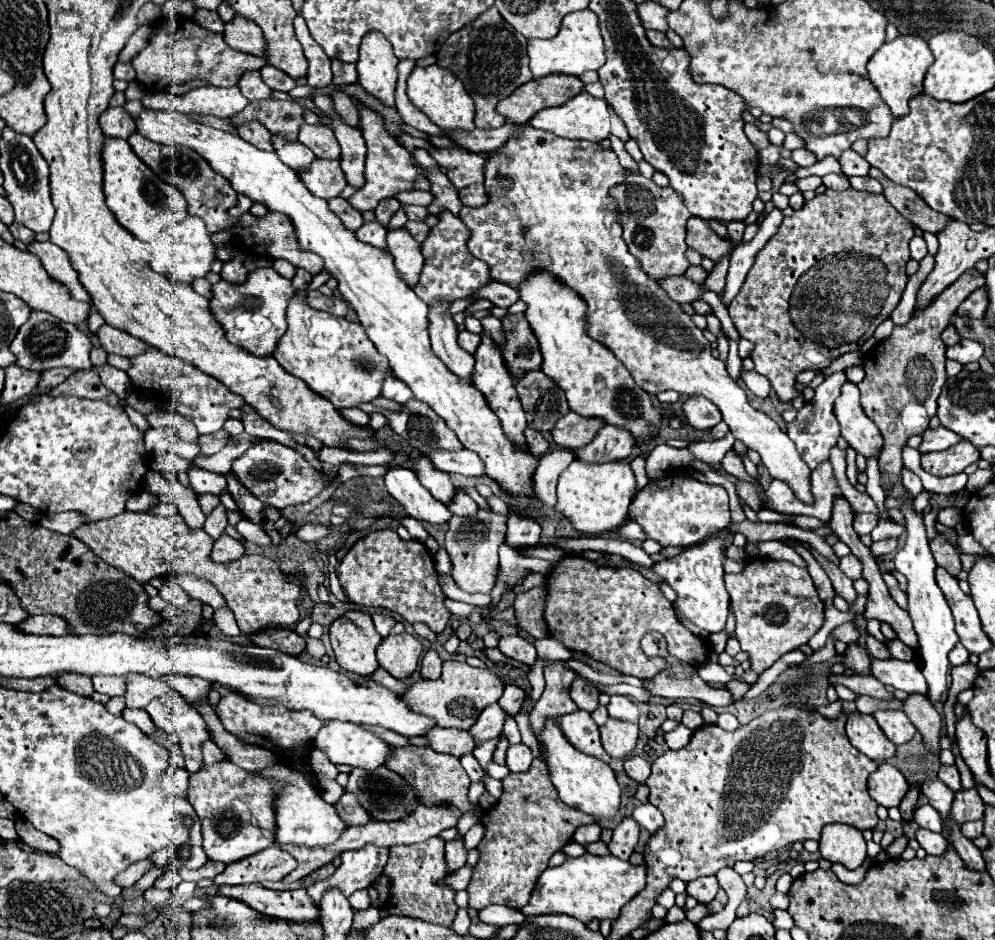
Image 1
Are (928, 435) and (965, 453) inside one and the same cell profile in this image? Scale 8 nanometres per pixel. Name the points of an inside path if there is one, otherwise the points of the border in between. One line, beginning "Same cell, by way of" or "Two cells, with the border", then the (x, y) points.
Two cells, with the border (920, 453), (947, 450), (947, 448), (952, 448), (955, 447), (957, 444), (962, 443), (964, 439)

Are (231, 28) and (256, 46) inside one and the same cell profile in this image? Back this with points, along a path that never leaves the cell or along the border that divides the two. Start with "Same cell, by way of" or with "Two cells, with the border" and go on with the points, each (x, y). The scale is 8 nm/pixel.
Same cell, by way of (245, 37)

